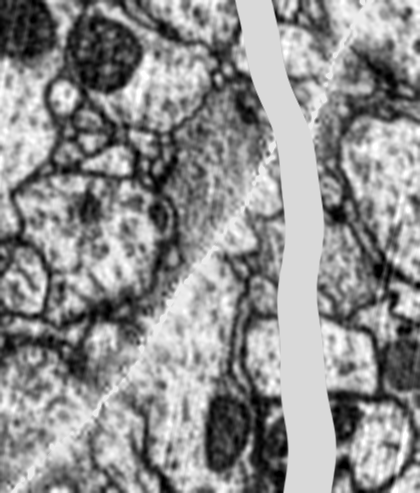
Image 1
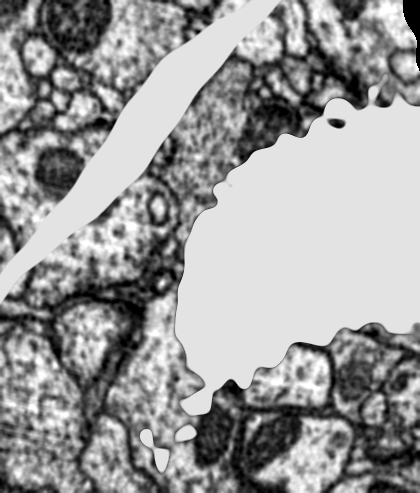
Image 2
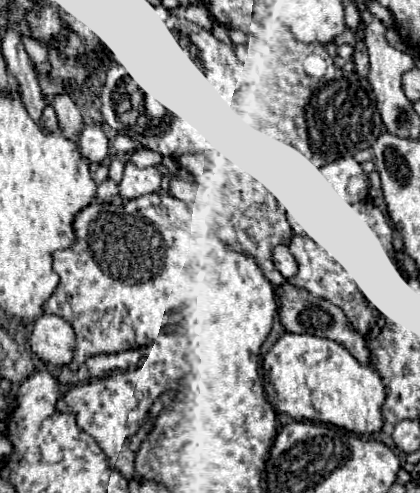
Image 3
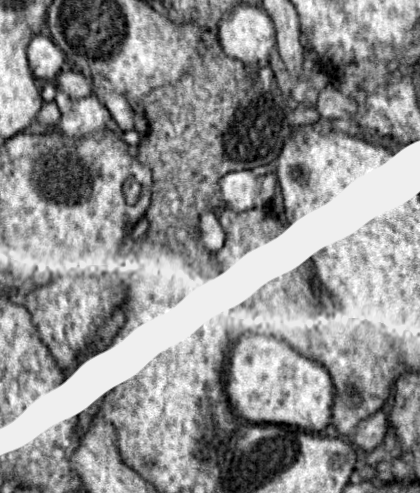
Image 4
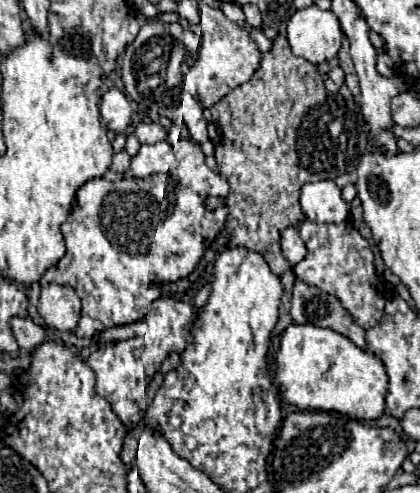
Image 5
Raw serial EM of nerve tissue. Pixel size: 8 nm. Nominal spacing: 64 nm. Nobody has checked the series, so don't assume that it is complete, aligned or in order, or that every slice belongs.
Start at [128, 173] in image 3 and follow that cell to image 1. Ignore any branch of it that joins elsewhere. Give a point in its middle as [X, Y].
[119, 160]

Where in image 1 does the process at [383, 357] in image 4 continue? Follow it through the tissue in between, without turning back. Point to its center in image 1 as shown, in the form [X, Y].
[409, 356]

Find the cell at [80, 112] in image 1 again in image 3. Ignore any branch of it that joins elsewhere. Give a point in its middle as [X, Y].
[144, 159]

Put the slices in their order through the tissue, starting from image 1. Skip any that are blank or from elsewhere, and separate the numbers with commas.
1, 2, 4, 5, 3

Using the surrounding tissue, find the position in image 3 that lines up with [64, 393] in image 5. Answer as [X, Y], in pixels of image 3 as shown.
[53, 432]

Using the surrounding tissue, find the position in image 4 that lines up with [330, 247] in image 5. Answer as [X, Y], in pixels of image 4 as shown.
[251, 233]

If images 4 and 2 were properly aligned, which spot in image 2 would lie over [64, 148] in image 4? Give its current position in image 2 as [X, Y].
[59, 141]

